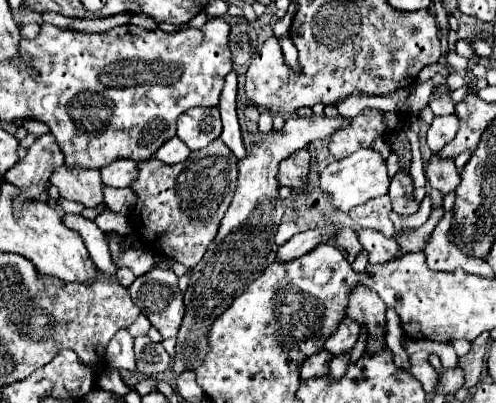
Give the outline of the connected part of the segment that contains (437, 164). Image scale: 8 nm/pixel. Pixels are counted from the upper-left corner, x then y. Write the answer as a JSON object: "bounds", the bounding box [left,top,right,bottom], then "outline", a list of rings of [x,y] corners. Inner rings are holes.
{"bounds":[426,153,460,195],"outline":[[[436,153],[428,159],[426,165],[426,177],[432,189],[440,189],[444,195],[454,191],[460,183],[458,169],[454,165],[454,159],[440,159]]]}

